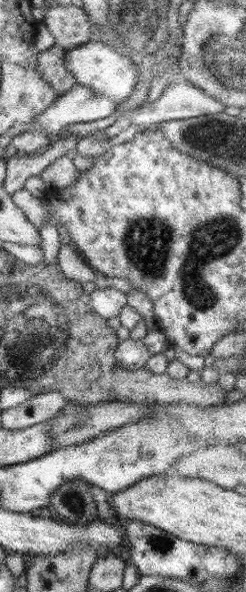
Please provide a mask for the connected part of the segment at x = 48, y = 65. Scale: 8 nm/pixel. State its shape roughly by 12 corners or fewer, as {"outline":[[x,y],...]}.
{"outline":[[67,49],[41,51],[37,72],[57,91],[76,84],[65,68]]}

